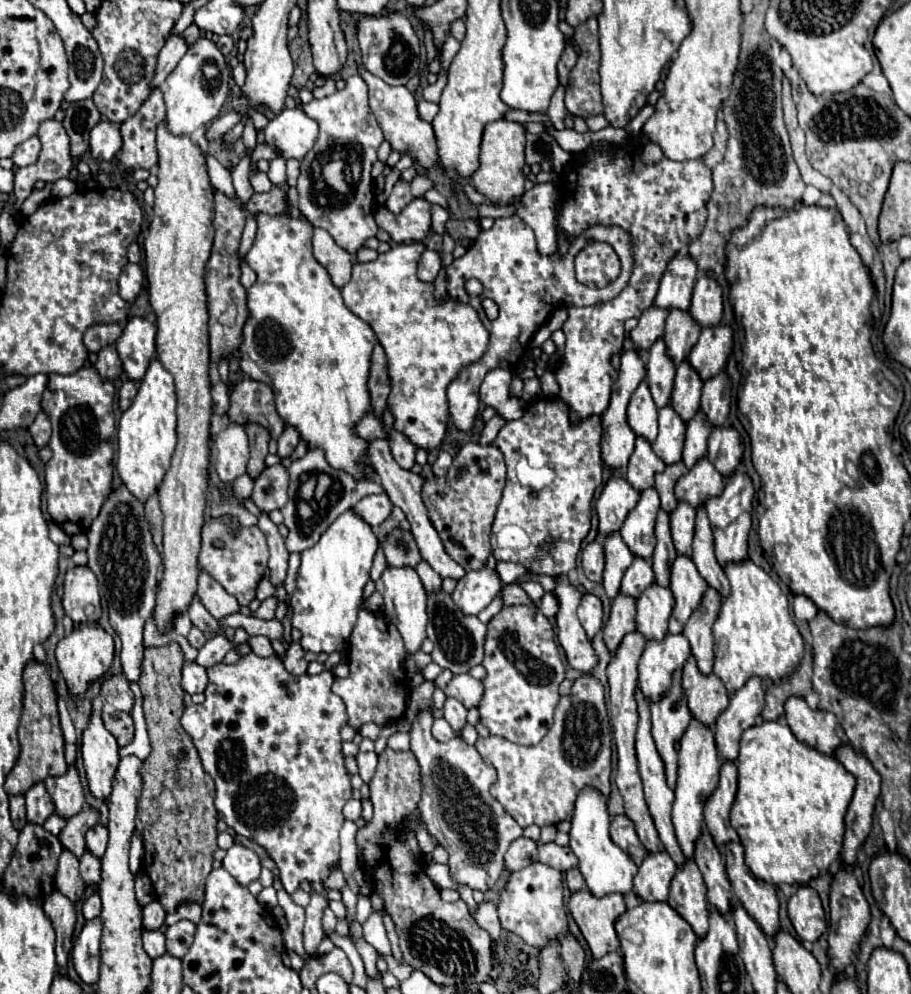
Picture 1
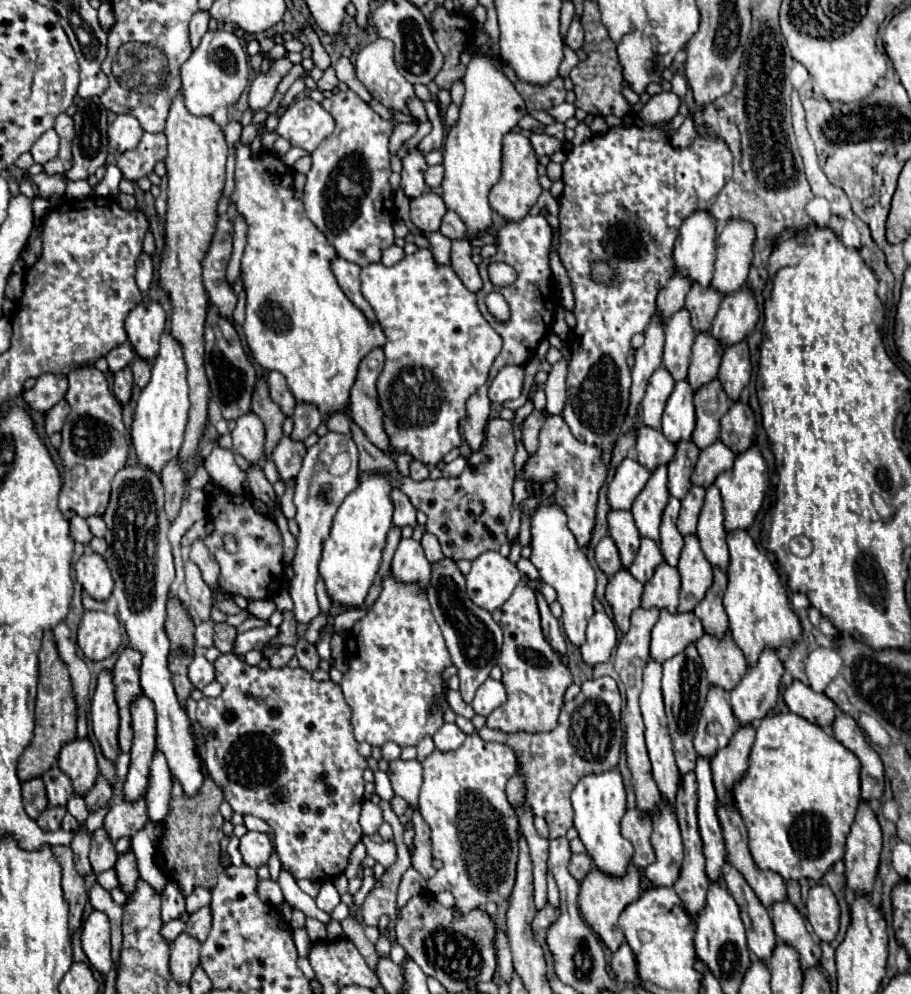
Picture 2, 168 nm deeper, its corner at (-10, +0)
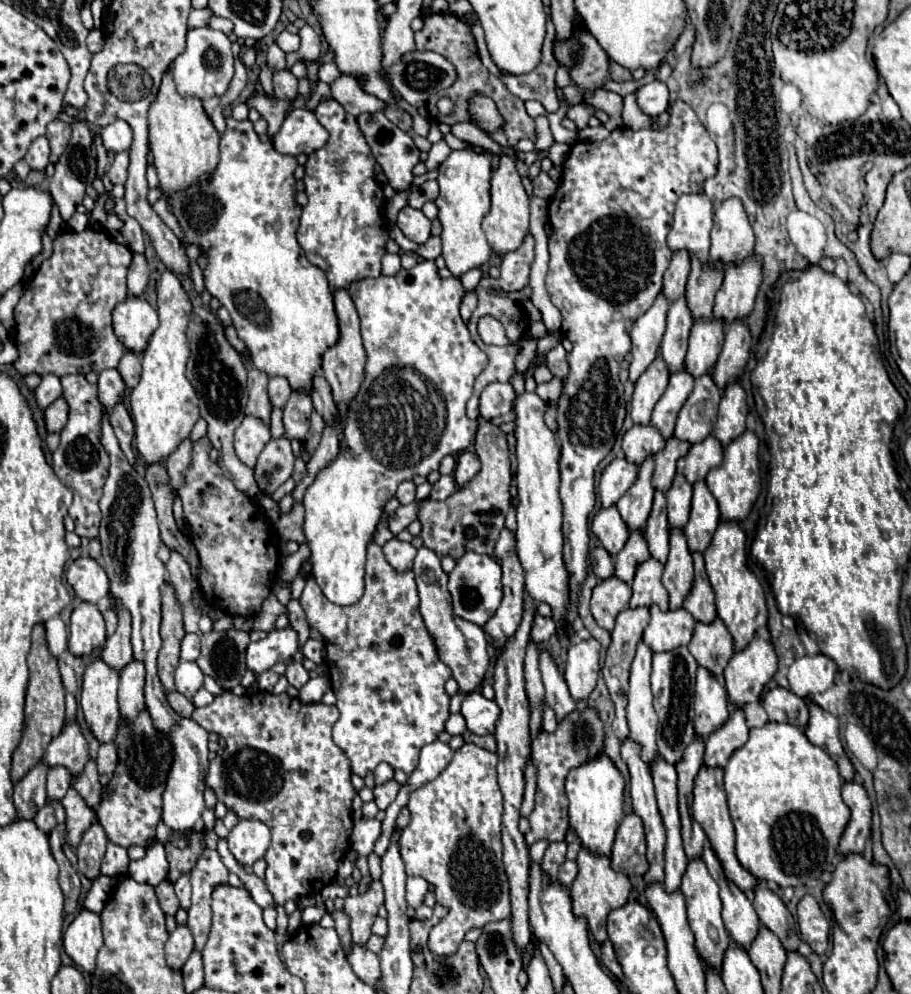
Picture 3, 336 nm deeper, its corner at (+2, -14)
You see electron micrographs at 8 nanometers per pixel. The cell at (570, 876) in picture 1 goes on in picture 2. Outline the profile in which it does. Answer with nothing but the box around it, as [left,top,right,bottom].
[568,854,592,882]

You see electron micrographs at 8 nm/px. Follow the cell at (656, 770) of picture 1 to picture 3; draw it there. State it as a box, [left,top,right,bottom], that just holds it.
[628,640,658,762]

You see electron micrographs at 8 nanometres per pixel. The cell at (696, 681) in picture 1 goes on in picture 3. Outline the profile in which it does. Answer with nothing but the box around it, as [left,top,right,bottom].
[688,618,734,676]

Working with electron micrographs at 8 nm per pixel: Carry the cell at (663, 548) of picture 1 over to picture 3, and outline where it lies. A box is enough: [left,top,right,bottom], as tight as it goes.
[644,490,670,564]

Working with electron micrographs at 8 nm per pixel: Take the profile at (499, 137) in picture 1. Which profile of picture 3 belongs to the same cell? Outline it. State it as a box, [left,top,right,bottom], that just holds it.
[482,156,530,256]

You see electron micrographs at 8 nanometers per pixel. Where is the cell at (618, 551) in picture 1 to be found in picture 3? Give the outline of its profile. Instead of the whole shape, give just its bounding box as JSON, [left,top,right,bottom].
[592,506,628,558]

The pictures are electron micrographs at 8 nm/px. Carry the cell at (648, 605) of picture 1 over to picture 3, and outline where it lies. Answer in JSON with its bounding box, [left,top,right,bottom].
[630,558,668,610]

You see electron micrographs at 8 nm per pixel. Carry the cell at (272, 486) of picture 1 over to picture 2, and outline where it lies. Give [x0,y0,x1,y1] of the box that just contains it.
[270,436,306,488]

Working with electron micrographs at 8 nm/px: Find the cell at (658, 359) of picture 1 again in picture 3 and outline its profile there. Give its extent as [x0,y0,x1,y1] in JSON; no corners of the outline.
[660,296,694,372]

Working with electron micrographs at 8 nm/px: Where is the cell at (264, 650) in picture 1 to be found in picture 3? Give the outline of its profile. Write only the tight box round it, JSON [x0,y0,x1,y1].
[256,670,278,692]

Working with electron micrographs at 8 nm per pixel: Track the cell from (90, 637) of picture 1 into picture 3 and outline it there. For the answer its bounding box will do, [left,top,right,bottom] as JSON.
[70,602,106,656]

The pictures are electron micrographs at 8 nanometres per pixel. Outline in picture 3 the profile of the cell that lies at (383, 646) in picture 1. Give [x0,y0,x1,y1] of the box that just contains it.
[300,542,452,778]

